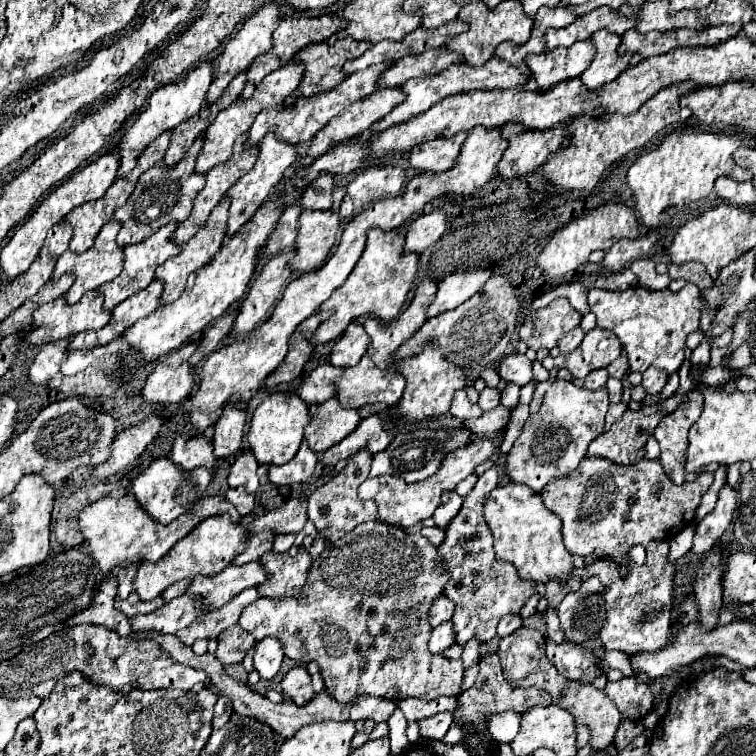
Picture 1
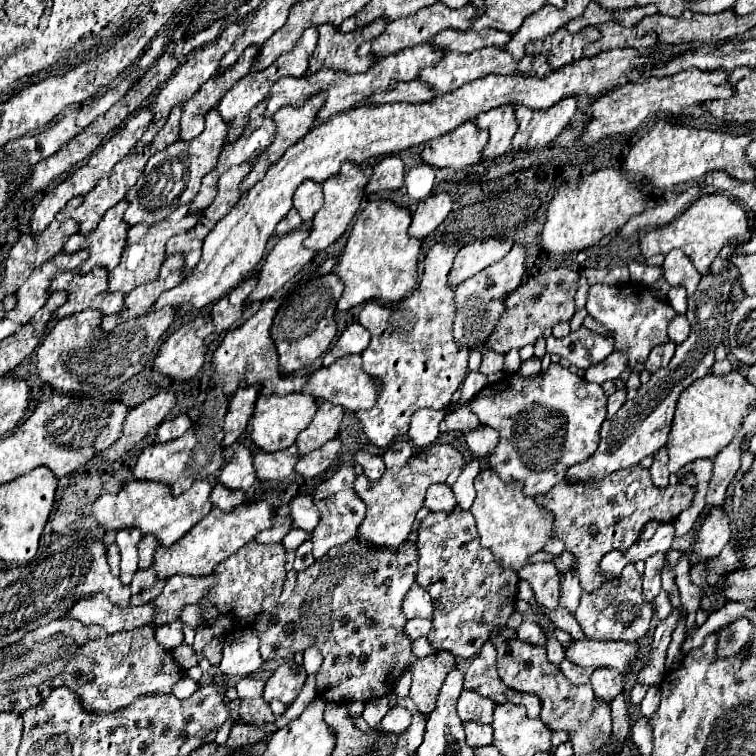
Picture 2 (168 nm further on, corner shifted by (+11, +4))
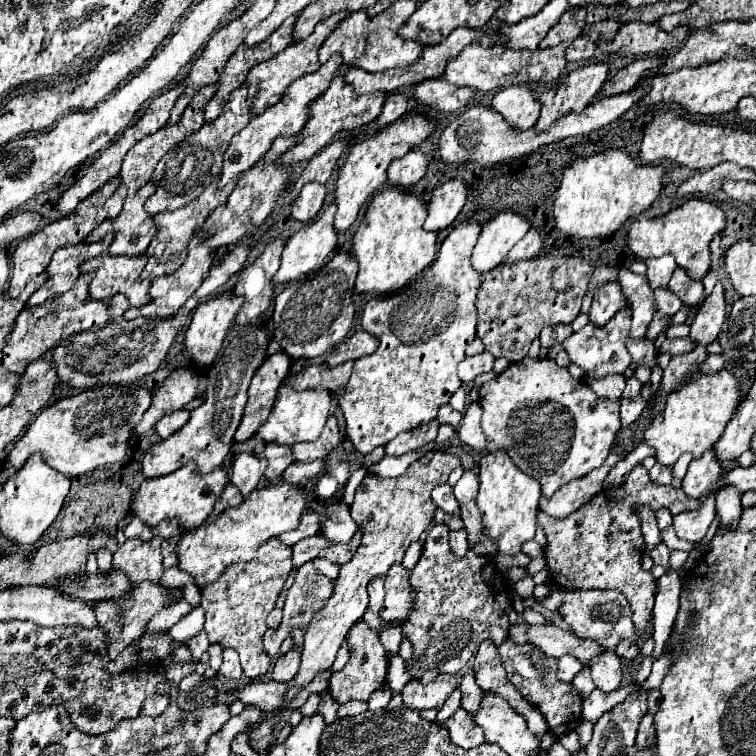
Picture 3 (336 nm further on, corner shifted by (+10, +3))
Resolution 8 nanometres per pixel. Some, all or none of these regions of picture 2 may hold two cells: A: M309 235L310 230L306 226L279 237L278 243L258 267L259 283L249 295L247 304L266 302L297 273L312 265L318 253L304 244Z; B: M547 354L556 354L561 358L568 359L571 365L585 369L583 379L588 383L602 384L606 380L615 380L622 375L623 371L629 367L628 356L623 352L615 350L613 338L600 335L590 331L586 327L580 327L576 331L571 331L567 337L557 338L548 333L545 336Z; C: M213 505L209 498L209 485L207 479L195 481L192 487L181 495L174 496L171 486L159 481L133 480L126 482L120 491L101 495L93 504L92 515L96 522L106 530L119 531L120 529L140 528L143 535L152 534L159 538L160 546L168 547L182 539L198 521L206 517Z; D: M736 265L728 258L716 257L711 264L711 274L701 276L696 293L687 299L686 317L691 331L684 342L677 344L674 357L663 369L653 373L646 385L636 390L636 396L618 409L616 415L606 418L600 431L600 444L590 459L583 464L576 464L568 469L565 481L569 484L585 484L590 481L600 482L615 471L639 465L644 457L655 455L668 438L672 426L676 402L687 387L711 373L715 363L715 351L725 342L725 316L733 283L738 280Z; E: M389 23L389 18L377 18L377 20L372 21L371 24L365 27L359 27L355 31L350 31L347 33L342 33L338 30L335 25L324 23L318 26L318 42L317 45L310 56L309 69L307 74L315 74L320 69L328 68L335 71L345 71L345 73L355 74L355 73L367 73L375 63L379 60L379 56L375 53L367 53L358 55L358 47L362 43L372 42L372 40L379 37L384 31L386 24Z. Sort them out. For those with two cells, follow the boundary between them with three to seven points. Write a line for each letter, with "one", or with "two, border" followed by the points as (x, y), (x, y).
A: one
B: two, border (614, 349), (604, 360), (585, 369)
C: one
D: one
E: one

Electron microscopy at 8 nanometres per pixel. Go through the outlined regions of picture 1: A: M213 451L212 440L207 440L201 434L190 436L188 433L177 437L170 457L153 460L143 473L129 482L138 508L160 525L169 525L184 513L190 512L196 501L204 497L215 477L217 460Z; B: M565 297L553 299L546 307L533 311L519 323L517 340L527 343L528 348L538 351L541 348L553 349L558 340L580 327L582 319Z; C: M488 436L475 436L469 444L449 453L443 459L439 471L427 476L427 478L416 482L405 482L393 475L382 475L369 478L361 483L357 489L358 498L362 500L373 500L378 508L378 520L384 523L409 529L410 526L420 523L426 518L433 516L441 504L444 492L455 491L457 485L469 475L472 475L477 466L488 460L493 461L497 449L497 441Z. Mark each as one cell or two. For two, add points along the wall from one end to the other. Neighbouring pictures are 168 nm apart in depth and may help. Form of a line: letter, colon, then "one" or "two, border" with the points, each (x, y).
A: two, border (170, 457), (184, 472), (192, 471), (197, 467), (205, 467), (214, 473)
B: one
C: one

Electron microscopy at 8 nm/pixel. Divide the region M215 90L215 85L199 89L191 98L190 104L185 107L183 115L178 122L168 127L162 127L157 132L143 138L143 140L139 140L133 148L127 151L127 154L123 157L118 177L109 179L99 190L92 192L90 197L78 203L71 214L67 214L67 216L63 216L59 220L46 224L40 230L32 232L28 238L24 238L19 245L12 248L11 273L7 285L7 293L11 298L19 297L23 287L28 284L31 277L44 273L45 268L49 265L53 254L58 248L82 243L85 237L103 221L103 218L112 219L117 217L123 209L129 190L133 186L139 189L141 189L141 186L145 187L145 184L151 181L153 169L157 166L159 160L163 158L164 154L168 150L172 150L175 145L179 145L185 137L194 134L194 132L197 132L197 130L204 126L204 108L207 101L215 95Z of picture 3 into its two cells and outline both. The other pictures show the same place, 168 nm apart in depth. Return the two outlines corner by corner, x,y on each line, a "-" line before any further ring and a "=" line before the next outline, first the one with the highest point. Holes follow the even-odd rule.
215,85
205,86
199,89
193,98
191,98
190,104
185,107
183,115
179,118
178,122
168,127
162,127
160,130
157,130
157,132
143,138
143,140
139,140
133,148
127,151
127,154
123,157
121,170
118,174
120,183
118,183
117,189
110,195
110,198
106,199
106,204
102,209
104,218
112,219
117,217
123,209
129,190
131,190
133,186
139,189
141,189
141,186
145,187
145,184
151,181
153,169
157,166
159,160
163,158
164,154
166,154
168,150
172,150
175,145
179,145
185,137
194,134
194,132
197,132
197,130
204,126
204,108
207,101
215,95
215,90
=
118,177
109,179
99,190
92,192
90,197
78,203
71,214
67,214
67,216
63,216
59,220
46,224
40,230
32,232
28,238
24,238
19,245
12,248
11,273
7,285
7,293
11,298
19,297
23,287
28,284
31,277
44,273
58,248
82,243
85,237
103,221
102,209
106,204
106,199
110,198
110,195
117,189
118,183
120,183

